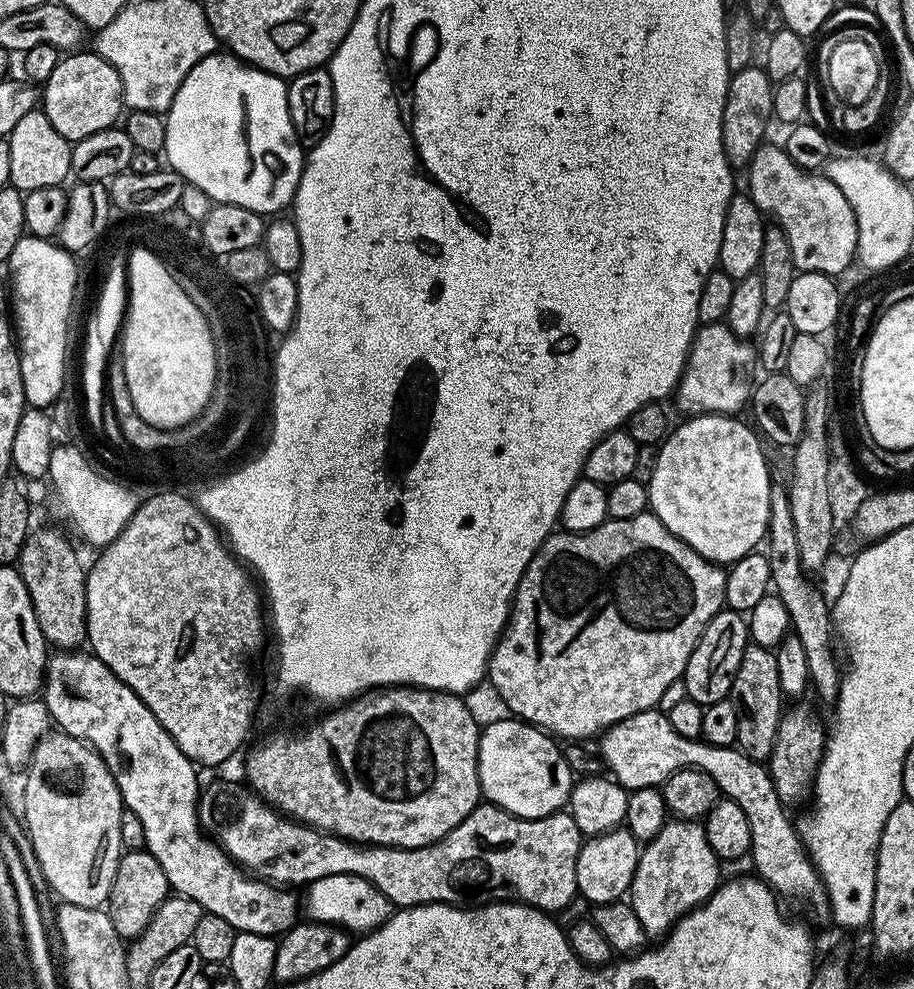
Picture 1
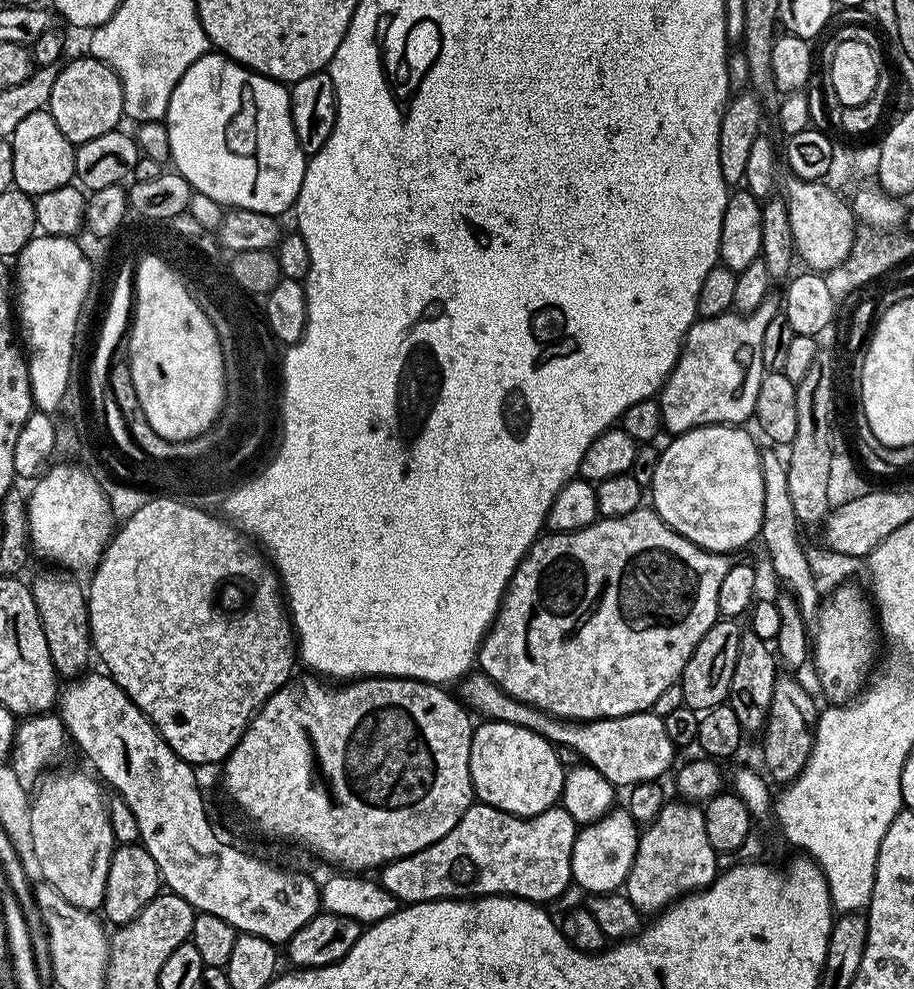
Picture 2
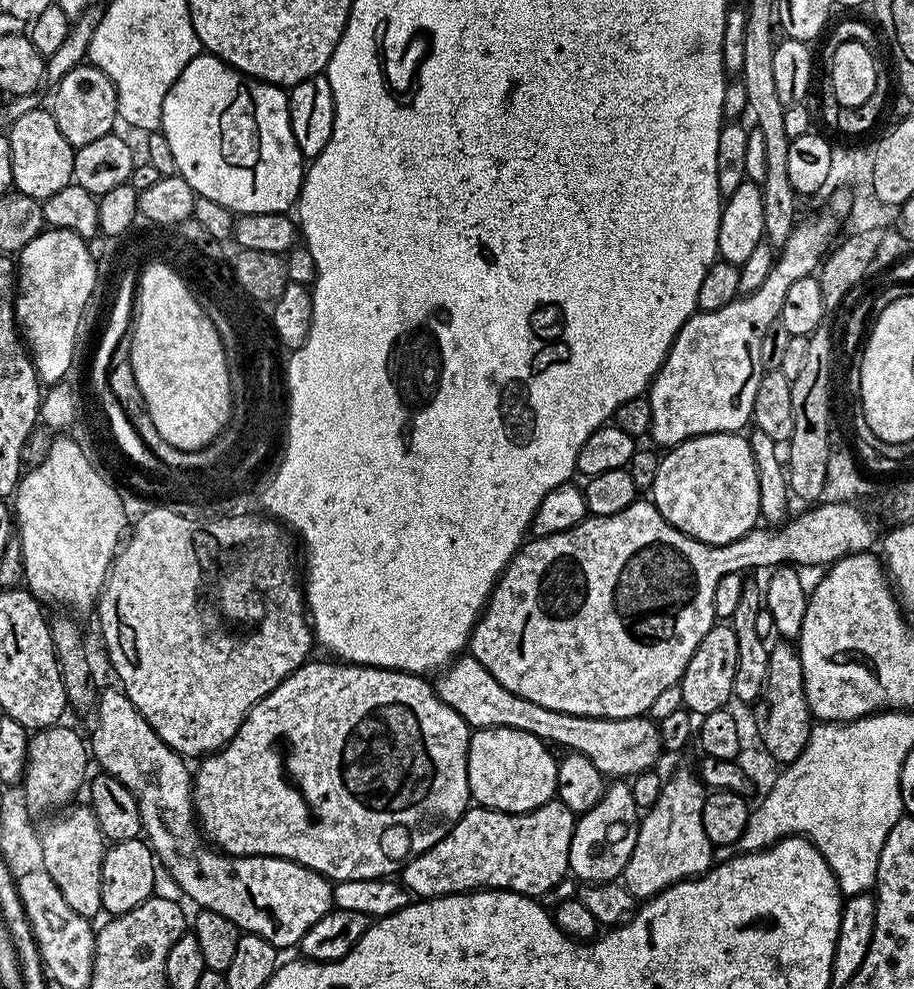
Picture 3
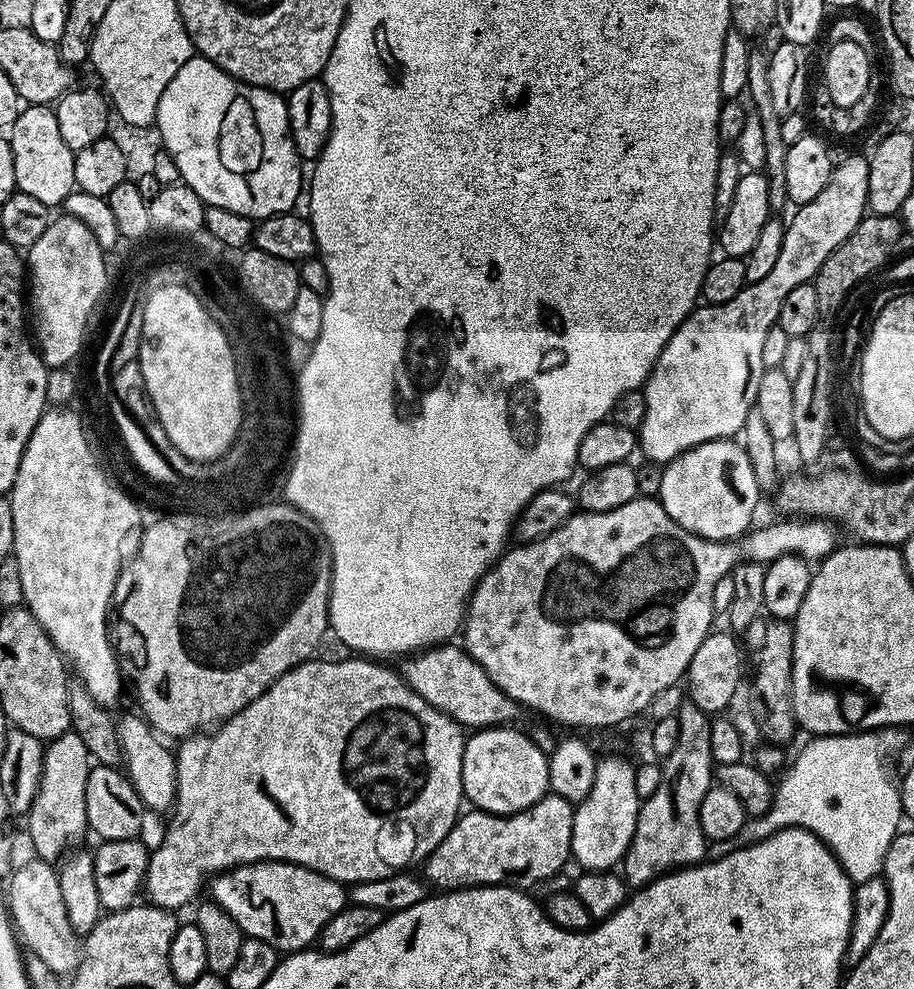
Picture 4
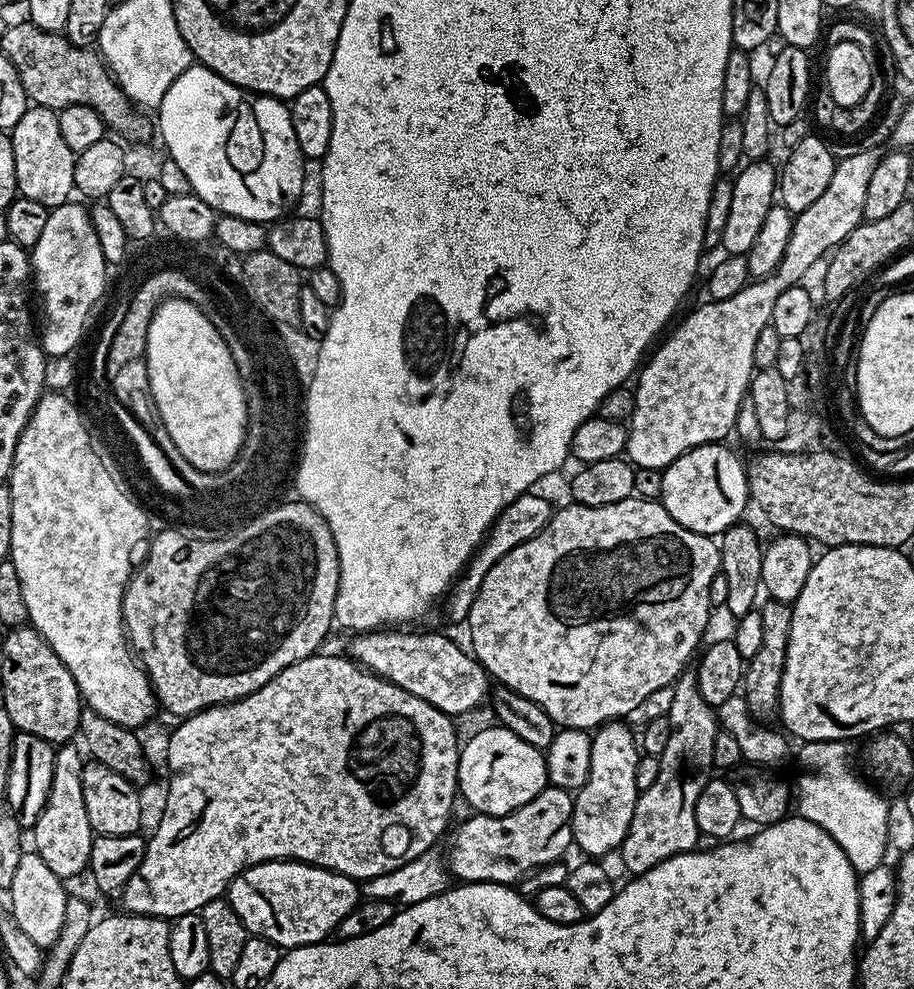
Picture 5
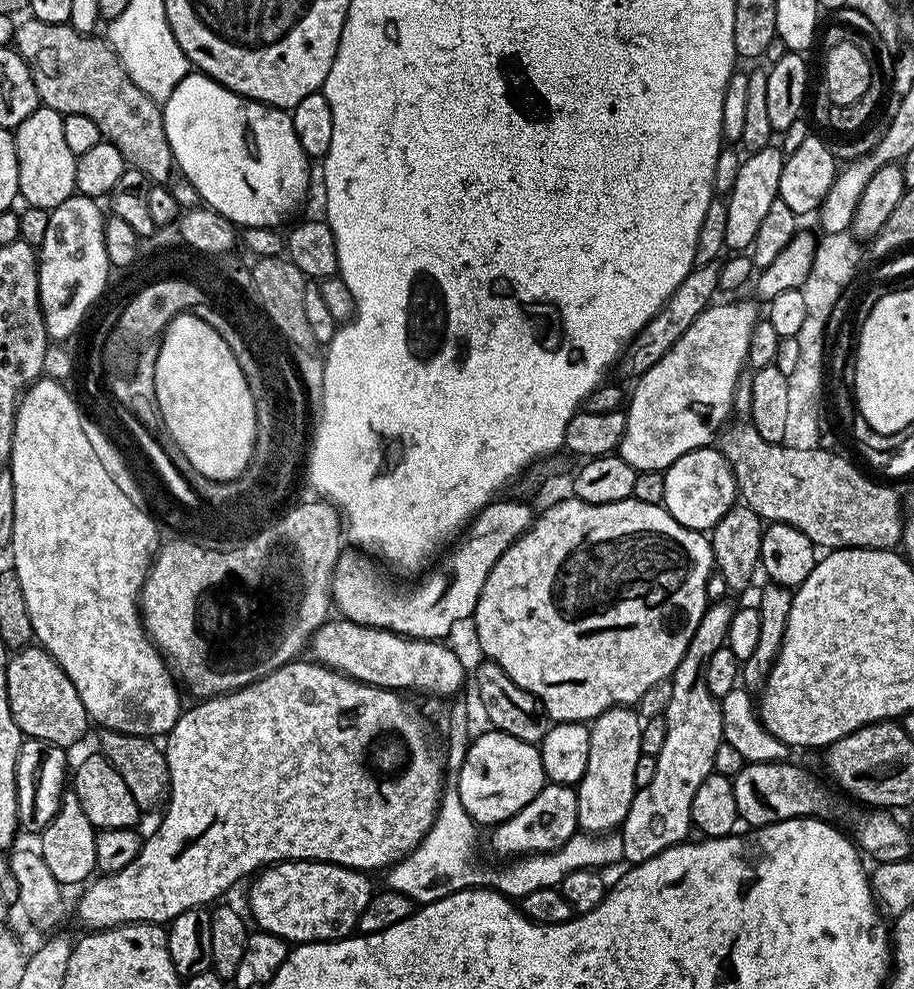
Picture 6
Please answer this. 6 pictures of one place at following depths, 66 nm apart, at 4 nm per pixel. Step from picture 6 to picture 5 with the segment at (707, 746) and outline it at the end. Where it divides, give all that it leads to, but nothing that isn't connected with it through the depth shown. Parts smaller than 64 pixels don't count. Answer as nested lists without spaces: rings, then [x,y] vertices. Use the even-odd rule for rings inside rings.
[[[695,671],[681,672],[672,689],[674,702],[667,715],[670,742],[666,742],[666,750],[659,756],[658,778],[654,778],[650,790],[639,793],[629,830],[618,849],[625,870],[632,876],[640,876],[658,866],[658,862],[666,862],[666,858],[693,851],[699,845],[696,843],[702,840],[694,818],[694,806],[698,806],[698,794],[702,794],[702,786],[706,786],[713,771],[712,751],[718,716],[706,698],[702,698]]]

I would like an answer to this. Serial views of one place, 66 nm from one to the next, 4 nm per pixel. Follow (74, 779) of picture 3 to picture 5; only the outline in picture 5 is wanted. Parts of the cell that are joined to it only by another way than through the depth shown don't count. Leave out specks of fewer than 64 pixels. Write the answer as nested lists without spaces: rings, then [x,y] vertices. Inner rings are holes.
[[[69,742],[56,748],[54,782],[50,782],[50,794],[46,798],[46,807],[42,810],[36,825],[30,829],[31,847],[42,858],[42,862],[46,862],[46,866],[50,866],[50,870],[54,870],[58,879],[65,882],[71,881],[71,876],[78,875],[80,871],[83,873],[87,869],[94,835],[90,826],[90,818],[86,814],[86,797],[82,794],[82,770],[86,763],[86,756],[79,747],[76,749],[74,745],[75,743]]]

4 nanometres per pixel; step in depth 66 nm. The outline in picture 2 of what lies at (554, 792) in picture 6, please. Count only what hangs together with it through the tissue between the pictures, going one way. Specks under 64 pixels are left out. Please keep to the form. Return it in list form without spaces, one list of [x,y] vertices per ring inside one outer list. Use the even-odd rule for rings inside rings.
[[[474,802],[468,807],[466,814],[462,814],[462,818],[456,823],[454,830],[450,830],[450,834],[438,838],[438,842],[434,842],[406,858],[398,858],[392,860],[389,864],[385,864],[383,868],[379,869],[378,880],[391,896],[395,896],[397,901],[403,902],[405,905],[421,904],[427,900],[454,900],[457,898],[479,898],[481,896],[517,896],[520,900],[531,900],[533,902],[556,900],[573,883],[571,852],[574,850],[577,831],[578,825],[574,822],[574,818],[570,818],[570,814],[566,814],[566,810],[562,806],[547,808],[537,816],[515,816],[509,812],[498,810],[489,804]]]

